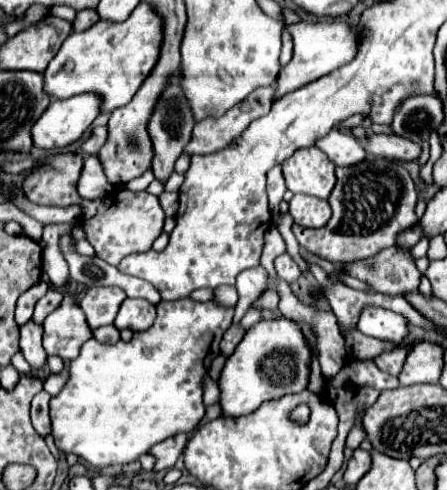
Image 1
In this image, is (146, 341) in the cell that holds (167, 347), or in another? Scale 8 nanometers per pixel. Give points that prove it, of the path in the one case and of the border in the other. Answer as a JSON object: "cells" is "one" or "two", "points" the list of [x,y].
{"cells":"one","points":[[159,336]]}

